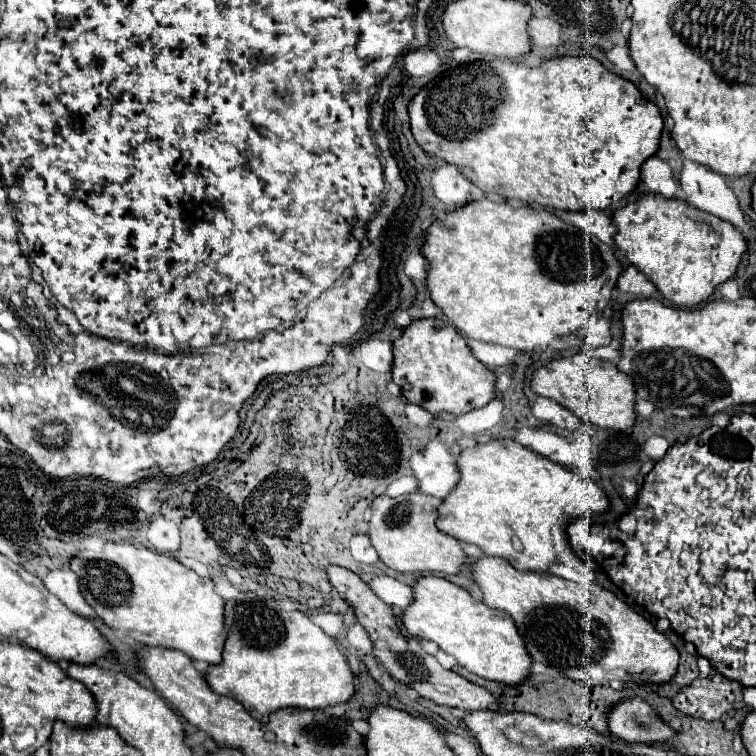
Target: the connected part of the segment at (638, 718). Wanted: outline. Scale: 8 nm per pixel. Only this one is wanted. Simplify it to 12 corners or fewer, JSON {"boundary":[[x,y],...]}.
{"boundary":[[639,696],[607,712],[613,736],[657,744],[679,734]]}

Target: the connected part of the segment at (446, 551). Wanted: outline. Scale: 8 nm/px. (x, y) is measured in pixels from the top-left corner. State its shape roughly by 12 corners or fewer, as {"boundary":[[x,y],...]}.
{"boundary":[[377,496],[369,538],[397,572],[457,574],[459,540],[439,498]]}

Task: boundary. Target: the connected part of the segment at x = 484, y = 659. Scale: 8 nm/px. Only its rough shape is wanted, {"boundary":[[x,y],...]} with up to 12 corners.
{"boundary":[[421,576],[403,610],[481,678],[515,686],[531,658],[503,610]]}

